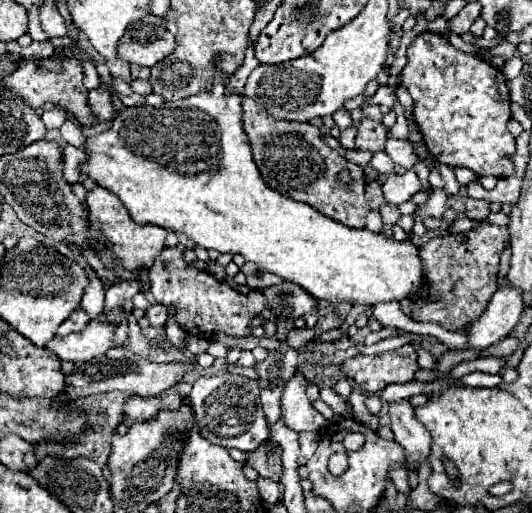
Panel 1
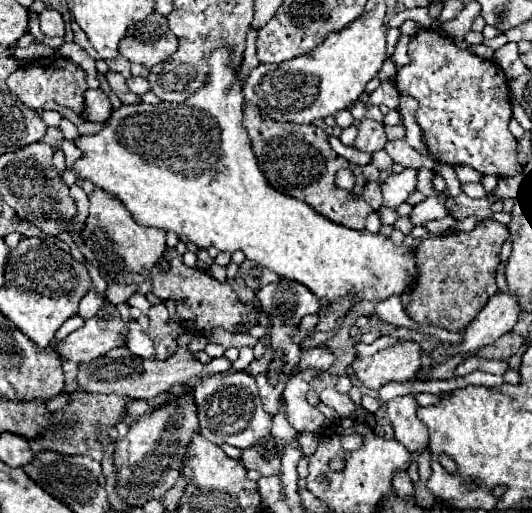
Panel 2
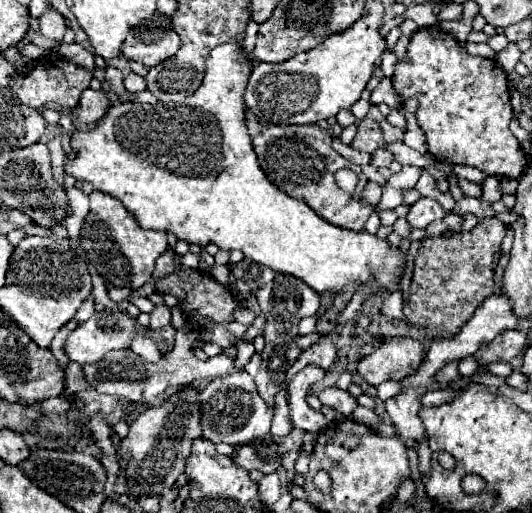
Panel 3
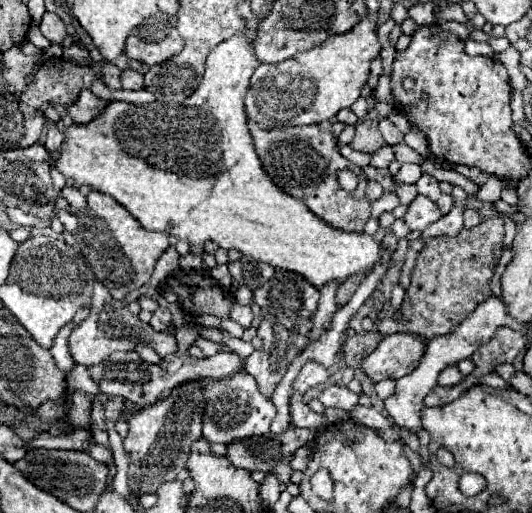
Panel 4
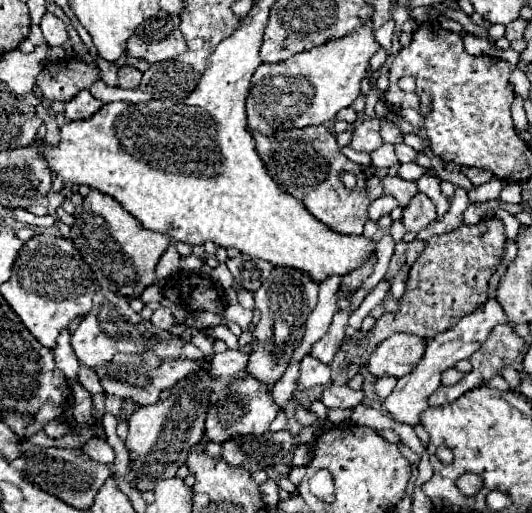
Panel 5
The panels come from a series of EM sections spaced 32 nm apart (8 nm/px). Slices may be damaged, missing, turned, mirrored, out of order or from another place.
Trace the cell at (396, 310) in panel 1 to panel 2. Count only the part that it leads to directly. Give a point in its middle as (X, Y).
(391, 311)

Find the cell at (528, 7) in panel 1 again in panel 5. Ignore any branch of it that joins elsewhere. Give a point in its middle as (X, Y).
(500, 5)

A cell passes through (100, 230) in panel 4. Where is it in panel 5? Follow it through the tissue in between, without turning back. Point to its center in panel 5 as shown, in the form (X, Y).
(124, 255)

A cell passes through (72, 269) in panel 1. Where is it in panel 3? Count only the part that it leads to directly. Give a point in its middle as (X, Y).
(47, 282)

